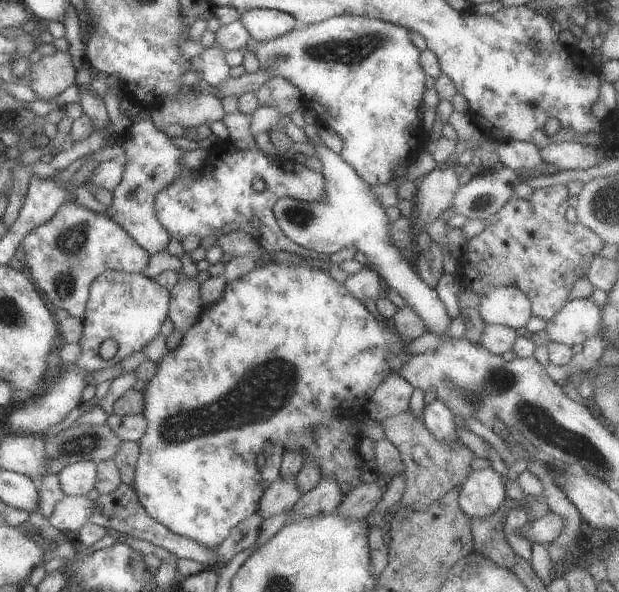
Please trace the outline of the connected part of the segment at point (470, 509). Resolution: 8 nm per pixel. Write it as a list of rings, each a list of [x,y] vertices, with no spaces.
[[[491,465],[470,472],[459,485],[460,509],[472,520],[492,515],[506,499],[504,479]]]

